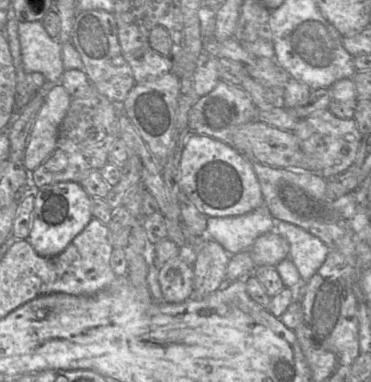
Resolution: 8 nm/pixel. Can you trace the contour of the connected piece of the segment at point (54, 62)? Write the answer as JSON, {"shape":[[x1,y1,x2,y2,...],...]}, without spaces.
{"shape":[[18,22,18,38,22,70,42,73,48,84,60,83,65,71,62,44,49,36,42,22]]}

